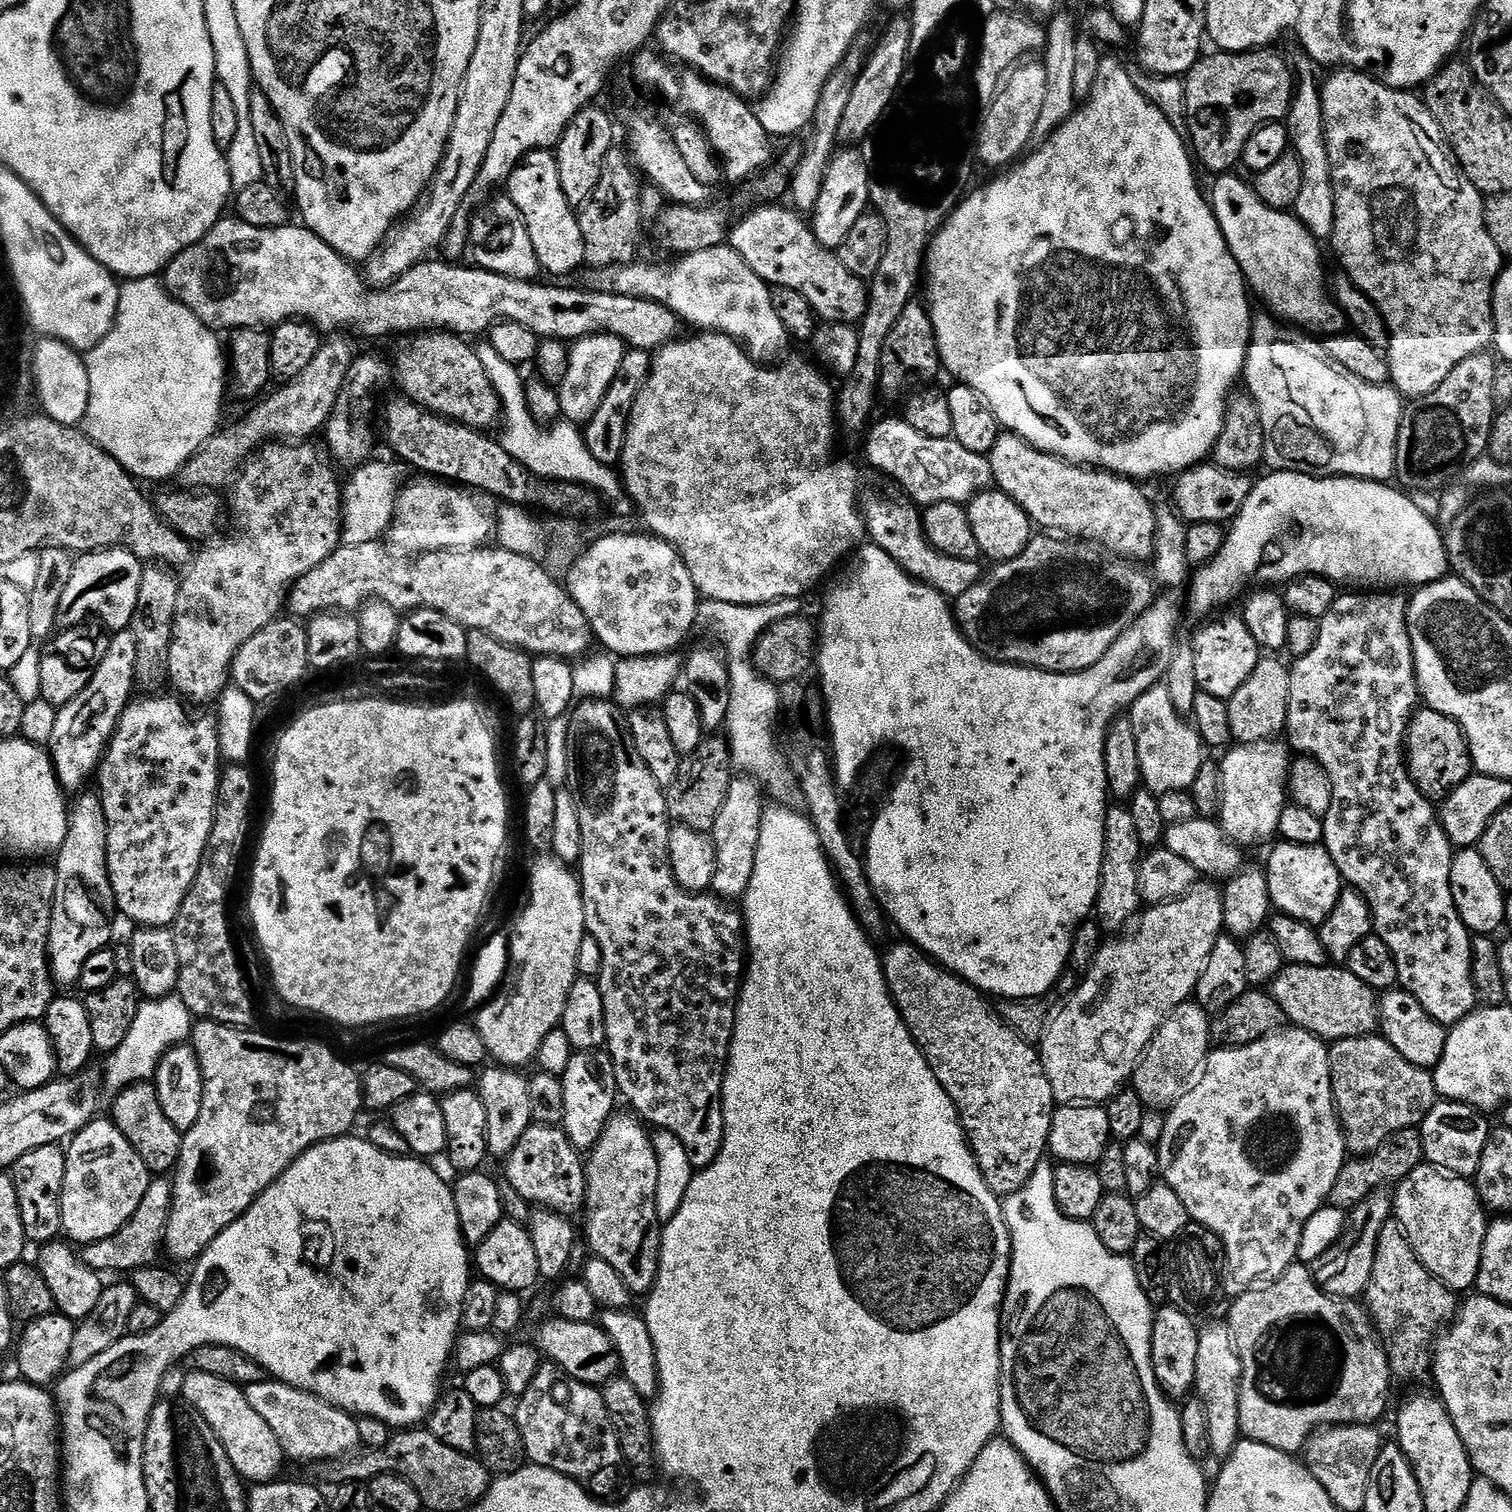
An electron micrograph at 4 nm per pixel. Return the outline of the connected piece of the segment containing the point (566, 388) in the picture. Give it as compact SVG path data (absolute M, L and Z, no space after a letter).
M608 333L591 334L571 345L568 372L566 378L557 387L562 414L567 421L577 426L587 425L592 421L609 386L613 384L627 351L627 345L623 340Z

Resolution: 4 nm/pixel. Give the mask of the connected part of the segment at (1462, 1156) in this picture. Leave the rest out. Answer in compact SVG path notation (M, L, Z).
M1437 1101L1420 1127L1425 1161L1434 1168L1460 1179L1473 1179L1480 1170L1482 1154L1488 1144L1487 1117L1468 1105Z

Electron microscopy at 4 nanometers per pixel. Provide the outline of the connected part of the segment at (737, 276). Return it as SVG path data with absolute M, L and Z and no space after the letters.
M713 250L706 252L692 252L677 259L678 262L672 268L664 268L654 264L640 264L633 262L628 265L614 265L605 269L587 269L583 285L587 289L599 292L613 292L618 295L628 295L636 298L653 300L671 309L679 319L698 325L699 329L717 331L728 335L733 339L743 342L749 355L759 363L774 364L783 361L792 337L777 316L773 306L771 287L765 283L750 266L746 265L739 253L733 250Z

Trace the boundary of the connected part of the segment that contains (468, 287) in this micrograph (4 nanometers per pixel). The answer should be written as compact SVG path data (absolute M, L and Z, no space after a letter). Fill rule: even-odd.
M221 218L215 226L210 229L203 240L199 244L185 248L183 252L175 257L164 271L164 282L168 291L176 297L176 299L183 302L183 304L195 314L195 316L202 321L204 325L211 328L215 332L233 332L237 328L273 328L279 324L293 319L304 319L313 325L316 330L322 334L334 334L336 330L342 328L350 328L358 330L366 338L380 338L390 333L402 334L410 332L409 334L421 330L445 330L453 332L459 336L470 336L468 334L478 334L482 331L484 333L489 331L493 324L504 322L504 314L498 314L498 306L495 303L496 288L498 284L502 283L502 275L492 273L488 270L483 270L478 266L472 268L464 268L462 264L453 264L444 260L436 261L436 258L429 258L420 264L416 264L406 274L402 275L395 281L395 283L384 289L371 289L365 282L365 279L360 276L353 263L350 263L340 253L336 252L327 244L322 238L318 238L318 234L313 232L307 226L299 226L295 228L295 223L289 222L281 228L259 228L258 226L250 226L244 220L239 218Z

